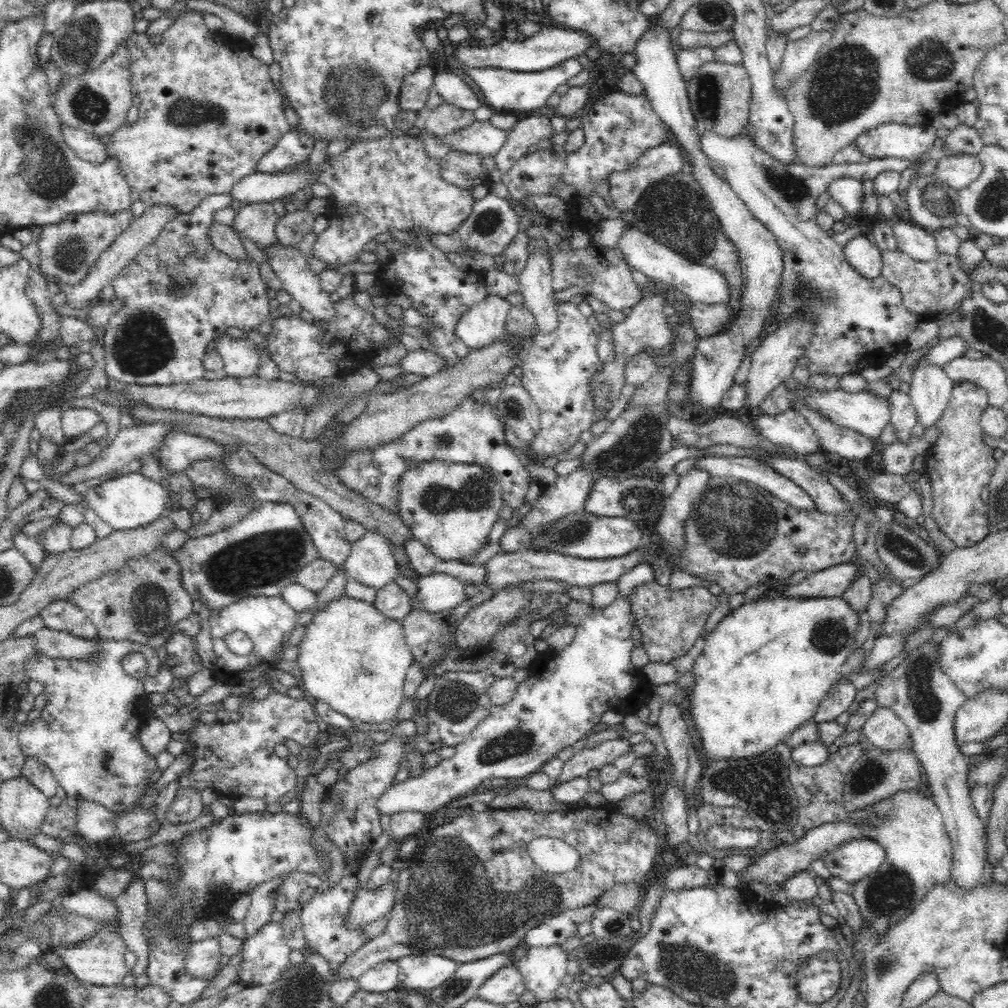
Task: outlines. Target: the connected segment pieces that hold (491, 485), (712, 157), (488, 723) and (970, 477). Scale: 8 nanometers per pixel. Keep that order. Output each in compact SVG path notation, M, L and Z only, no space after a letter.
M432 460L425 461L418 468L408 470L400 476L394 514L404 523L404 527L408 527L411 536L420 540L434 556L444 561L454 560L464 564L469 556L475 555L488 544L492 526L499 519L504 506L504 487L498 485L496 475L488 467Z
M704 130L704 132L698 132L698 143L700 143L702 154L708 157L710 166L719 165L724 169L724 177L736 196L744 201L744 205L748 207L754 218L768 228L782 249L783 279L773 309L779 322L788 318L790 314L796 314L798 310L803 312L813 310L817 314L817 321L813 328L815 333L805 350L803 362L810 374L820 372L820 374L834 374L840 377L844 374L860 373L866 366L882 363L888 355L905 350L909 335L923 320L908 312L901 292L884 277L868 279L858 274L846 260L843 246L836 244L833 238L820 228L816 221L816 214L820 211L818 197L827 190L833 180L846 177L873 180L874 176L880 174L882 170L894 170L900 173L910 164L914 164L914 161L888 157L887 159L865 159L862 163L836 164L833 162L828 166L809 167L798 162L780 162L769 152L757 146L750 137L741 134L720 136L713 130Z
M648 562L639 563L629 572L622 574L618 580L619 596L606 608L592 610L590 605L573 599L565 607L566 617L560 620L563 625L576 625L577 630L572 642L561 650L551 648L538 654L529 667L530 677L518 685L510 702L493 706L490 716L484 718L464 742L455 745L456 753L453 757L442 759L432 768L423 769L419 776L408 777L400 783L390 785L382 796L377 798L376 806L379 812L391 815L402 810L418 810L429 814L465 794L472 793L486 779L528 777L539 771L545 762L557 756L562 748L580 740L590 728L600 722L601 715L606 711L616 711L624 716L635 715L640 707L647 704L652 685L642 674L642 669L630 661L630 653L635 648L632 628L637 626L630 592L632 588L640 587L640 584L653 581L654 569Z
M969 380L954 381L948 406L936 424L940 438L927 454L926 474L934 489L932 517L938 528L960 548L984 540L992 530L987 506L981 498L982 489L989 486L998 466L995 450L982 439L981 414L988 405L988 391L980 385Z

